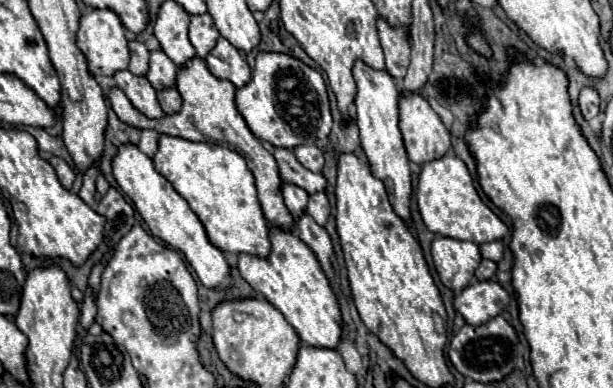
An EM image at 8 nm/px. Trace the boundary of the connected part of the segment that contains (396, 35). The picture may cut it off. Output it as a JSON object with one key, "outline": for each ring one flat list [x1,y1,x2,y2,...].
{"outline":[[378,19,378,35,386,57,386,71,402,81,410,63,410,41,404,27,390,27,384,19]]}

